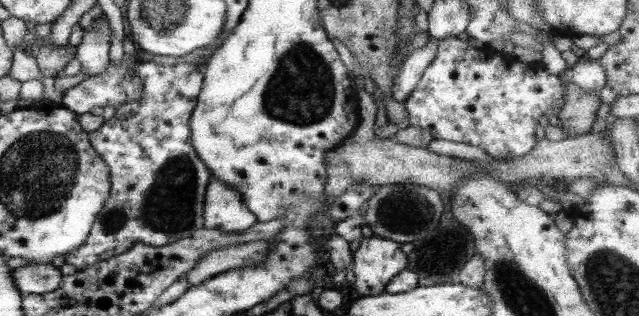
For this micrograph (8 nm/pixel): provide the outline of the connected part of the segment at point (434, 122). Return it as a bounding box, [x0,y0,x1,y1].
[404,37,564,159]

